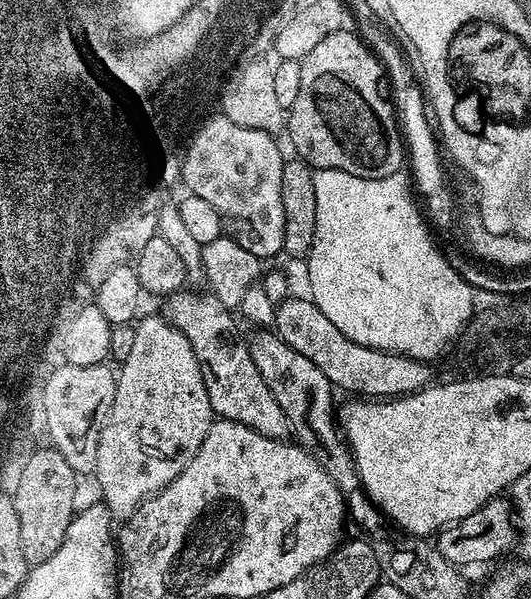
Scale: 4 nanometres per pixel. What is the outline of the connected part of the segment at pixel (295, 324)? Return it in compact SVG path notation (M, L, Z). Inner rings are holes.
M290 295L284 301L276 302L272 328L277 336L283 339L283 343L287 343L287 347L299 351L299 355L304 355L306 359L311 359L311 363L315 363L315 367L319 367L319 371L327 375L334 390L346 389L347 392L353 393L349 395L360 395L365 399L392 399L407 393L418 393L434 380L434 366L428 361L404 357L401 353L388 353L382 349L363 347L347 339L347 335L343 335L343 331L339 331L339 327L335 327L335 323L331 323L331 319L323 315L323 311L319 311L319 307L312 299L305 298L304 301L301 297Z

